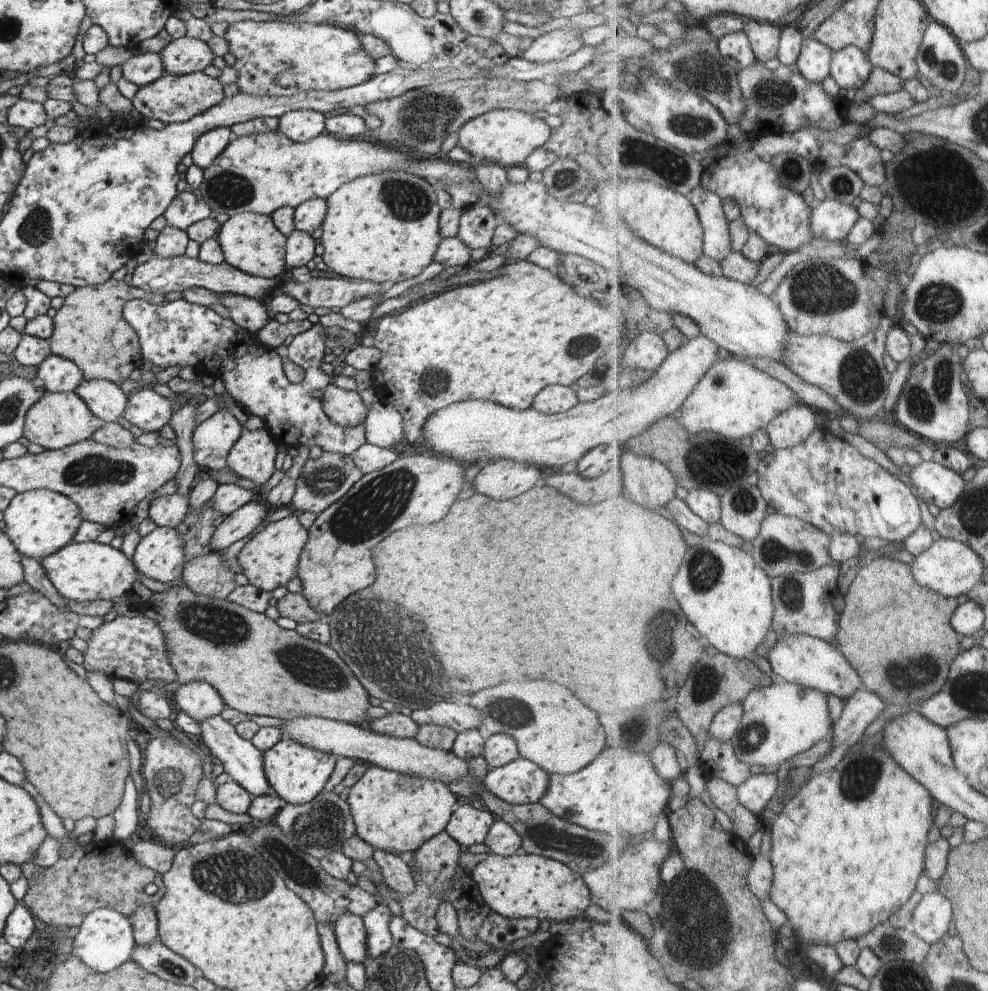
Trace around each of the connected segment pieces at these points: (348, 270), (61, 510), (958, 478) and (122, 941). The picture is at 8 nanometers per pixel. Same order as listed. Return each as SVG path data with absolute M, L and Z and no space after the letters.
M384 171L351 180L327 198L327 213L321 224L322 236L319 238L324 252L319 259L341 277L372 281L385 286L416 278L432 264L442 240L439 213L435 187L419 176L402 171Z
M50 489L16 493L3 513L8 538L23 556L39 561L74 542L74 535L83 521L75 502Z
M926 461L913 469L911 478L922 500L928 505L935 504L942 510L958 503L969 483L961 472L938 461Z
M101 908L89 912L79 926L79 932L73 941L72 955L78 957L94 971L107 973L131 958L135 944L132 925L128 917L113 909Z

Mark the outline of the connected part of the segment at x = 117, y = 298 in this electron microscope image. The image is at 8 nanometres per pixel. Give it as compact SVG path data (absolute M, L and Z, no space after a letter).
M114 278L102 284L75 287L53 317L54 332L48 340L51 354L76 364L82 371L83 380L108 379L120 386L132 370L144 363L137 332L124 320L124 305L132 299L158 304L164 301L163 297L159 292L149 293Z

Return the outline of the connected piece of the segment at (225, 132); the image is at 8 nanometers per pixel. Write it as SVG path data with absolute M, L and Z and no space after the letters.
M231 127L213 128L196 139L191 155L193 164L201 169L208 165L226 148L234 138Z

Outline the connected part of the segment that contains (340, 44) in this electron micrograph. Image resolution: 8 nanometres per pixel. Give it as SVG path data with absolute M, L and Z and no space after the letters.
M239 21L229 25L224 38L235 57L233 68L238 72L237 85L242 93L263 97L289 97L299 92L335 91L366 82L374 76L376 60L361 48L360 35L328 23L308 21Z

